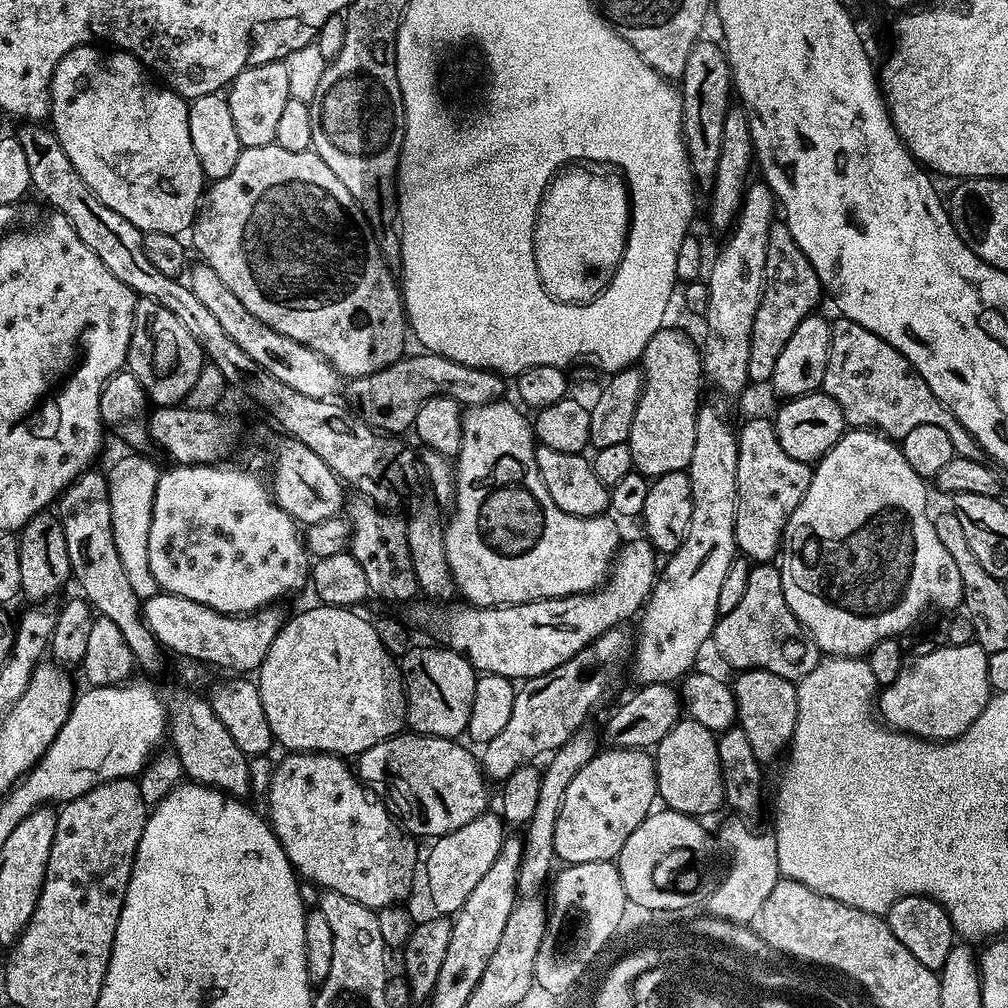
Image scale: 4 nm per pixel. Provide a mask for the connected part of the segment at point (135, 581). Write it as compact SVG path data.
M127 454L112 469L107 469L108 493L110 494L110 522L114 526L114 546L118 546L118 558L122 558L122 567L126 569L126 578L138 594L141 602L149 600L158 590L154 574L150 574L150 518L154 510L154 490L158 486L161 469L144 454Z

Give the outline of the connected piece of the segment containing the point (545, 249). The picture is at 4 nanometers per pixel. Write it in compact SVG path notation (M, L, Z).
M572 166L560 173L545 188L543 200L536 216L534 242L535 265L539 280L548 294L558 301L569 304L588 303L597 299L612 279L628 241L631 220L631 201L628 199L627 183L617 173L600 174L598 170L584 170Z

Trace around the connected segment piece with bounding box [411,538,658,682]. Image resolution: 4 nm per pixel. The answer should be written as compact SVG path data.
M646 538L639 539L627 541L616 553L608 579L597 591L494 608L478 608L467 602L444 607L436 602L413 603L411 623L429 628L443 647L463 654L477 673L505 676L513 682L533 680L572 660L606 630L621 627L628 622L624 620L632 615L633 619L643 609L656 583L658 553Z

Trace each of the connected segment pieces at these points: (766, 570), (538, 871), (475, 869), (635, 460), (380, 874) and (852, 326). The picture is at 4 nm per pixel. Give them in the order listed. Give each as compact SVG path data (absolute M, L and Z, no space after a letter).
M772 562L749 567L742 599L734 610L723 613L717 619L710 644L735 670L765 668L767 672L793 682L806 678L806 674L810 674L810 670L814 670L822 659L820 647L798 622L790 606L786 606L780 570Z
M585 726L580 728L574 735L563 744L561 748L557 748L555 752L547 757L548 765L543 765L540 773L540 785L538 786L538 803L534 809L534 818L530 818L530 822L526 825L522 832L522 862L518 870L518 886L517 893L524 898L532 898L537 895L536 892L540 887L549 883L550 877L553 875L554 867L557 863L556 851L554 850L554 826L558 822L558 810L562 810L562 798L566 798L566 786L570 786L574 774L578 774L578 770L582 770L582 766L586 766L586 762L590 762L590 758L594 758L598 751L596 745L596 736L591 732L591 727Z
M489 810L450 835L431 841L432 849L428 852L428 861L425 864L423 861L422 872L428 875L428 896L437 913L454 914L459 910L462 902L470 898L474 886L482 882L486 870L494 866L494 858L498 858L505 839L506 825L503 819L495 811Z
M665 326L660 328L646 346L642 357L644 389L640 391L638 410L630 426L627 443L632 466L644 476L655 478L671 472L683 472L694 454L694 422L702 403L702 352L684 332Z
M294 752L285 755L285 757L281 764L277 763L275 765L266 807L268 807L269 813L267 812L267 815L270 817L272 831L280 839L280 845L283 846L284 853L288 856L288 861L292 863L293 869L305 881L307 881L306 879L313 880L318 886L317 889L346 894L346 898L354 898L354 902L362 902L362 906L367 908L379 910L399 905L403 901L400 899L412 888L412 875L418 872L418 860L416 864L417 841L397 823L393 813L390 811L389 805L381 797L377 796L371 788L362 783L360 777L354 771L353 765L347 759L329 756L327 752Z
M843 318L837 321L832 324L830 358L826 362L822 391L838 402L849 429L875 430L899 442L918 426L942 426L942 430L950 434L957 456L981 459L982 453L976 440L958 423L954 414L950 414L950 410L934 398L930 386L922 382L905 356L878 338L878 334L870 334L870 330L858 326L858 322Z

